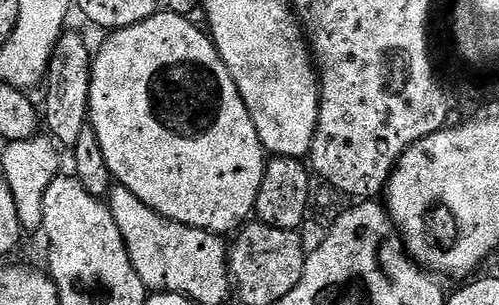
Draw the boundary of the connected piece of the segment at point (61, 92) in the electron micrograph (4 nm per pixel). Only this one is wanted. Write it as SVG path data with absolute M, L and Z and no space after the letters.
M64 32L62 39L55 45L51 64L47 67L45 86L47 85L47 102L41 105L45 118L45 129L60 146L74 147L77 139L89 125L91 111L91 63L93 49L79 33Z

